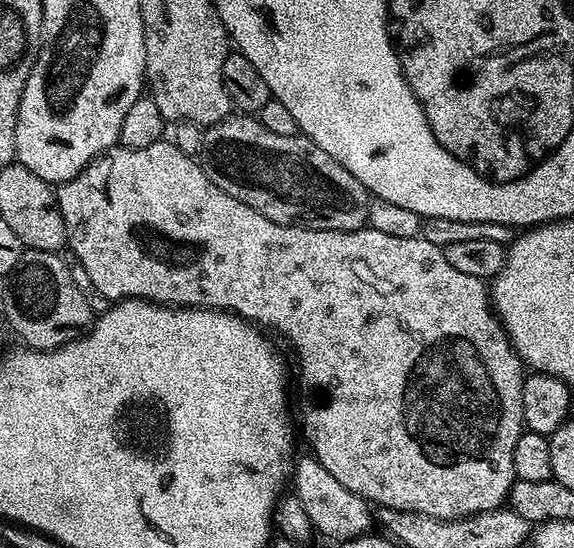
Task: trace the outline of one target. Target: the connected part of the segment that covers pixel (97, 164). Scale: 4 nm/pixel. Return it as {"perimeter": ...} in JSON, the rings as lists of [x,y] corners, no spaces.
{"perimeter":[[[162,139],[145,149],[113,147],[107,153],[101,153],[83,171],[78,175],[74,175],[74,179],[63,182],[56,189],[56,202],[62,215],[62,223],[66,227],[66,235],[68,236],[67,248],[69,250],[72,249],[73,255],[80,260],[80,265],[84,268],[84,273],[88,276],[89,283],[105,297],[105,302],[115,303],[117,301],[139,299],[142,301],[155,301],[157,305],[187,307],[189,309],[222,309],[226,313],[238,314],[245,321],[252,322],[253,325],[261,330],[269,331],[268,329],[273,329],[274,332],[281,333],[288,340],[289,347],[296,349],[296,369],[300,372],[299,428],[300,425],[304,428],[304,433],[308,436],[309,443],[312,444],[313,450],[311,449],[311,452],[314,454],[316,461],[322,463],[322,467],[326,467],[326,471],[330,471],[330,475],[334,475],[334,479],[338,479],[338,483],[342,483],[342,487],[346,487],[346,491],[354,491],[354,495],[358,495],[363,501],[382,509],[414,511],[415,513],[430,515],[434,519],[442,519],[443,521],[458,519],[459,517],[469,517],[475,513],[490,511],[491,509],[499,509],[507,502],[510,487],[513,481],[516,480],[514,455],[512,454],[514,443],[518,443],[520,434],[525,432],[524,416],[522,415],[522,383],[526,376],[526,366],[508,342],[508,334],[504,332],[504,327],[493,310],[490,293],[486,288],[485,282],[481,278],[474,275],[465,275],[463,271],[450,267],[450,263],[446,263],[446,255],[443,248],[435,246],[434,243],[428,243],[421,236],[411,237],[410,239],[398,239],[394,235],[382,235],[382,231],[374,231],[371,227],[355,229],[354,231],[326,231],[325,229],[303,229],[297,225],[279,225],[270,219],[266,219],[266,215],[258,215],[258,211],[254,211],[254,207],[246,207],[246,203],[238,203],[238,199],[234,199],[234,195],[226,195],[226,191],[214,187],[214,183],[206,175],[203,164],[195,156],[184,154],[176,144],[173,144],[168,139]]]}

